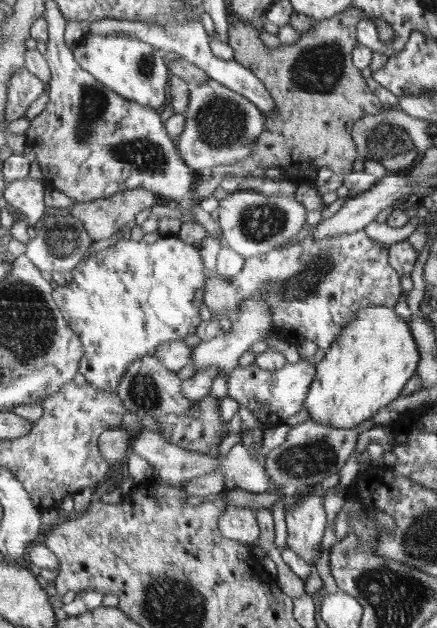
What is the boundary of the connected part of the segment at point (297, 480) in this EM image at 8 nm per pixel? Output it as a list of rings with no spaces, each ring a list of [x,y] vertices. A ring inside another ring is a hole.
[[[387,407],[381,408],[369,420],[365,420],[353,428],[339,429],[339,427],[325,425],[321,421],[309,418],[292,426],[285,442],[267,453],[265,470],[279,487],[294,486],[300,491],[309,490],[319,484],[323,478],[341,472],[341,468],[347,464],[349,456],[355,450],[357,436],[360,433],[368,430],[371,426],[390,426],[392,422],[398,419],[400,419],[399,414],[394,410],[387,409]]]

